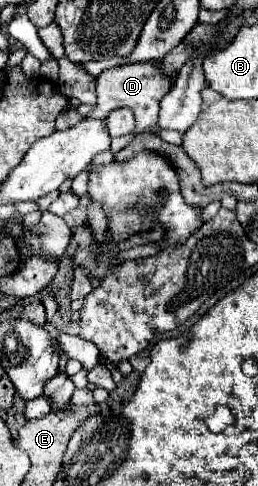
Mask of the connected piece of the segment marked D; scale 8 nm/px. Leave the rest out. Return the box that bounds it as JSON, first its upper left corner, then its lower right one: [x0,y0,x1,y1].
[96,63,170,133]

